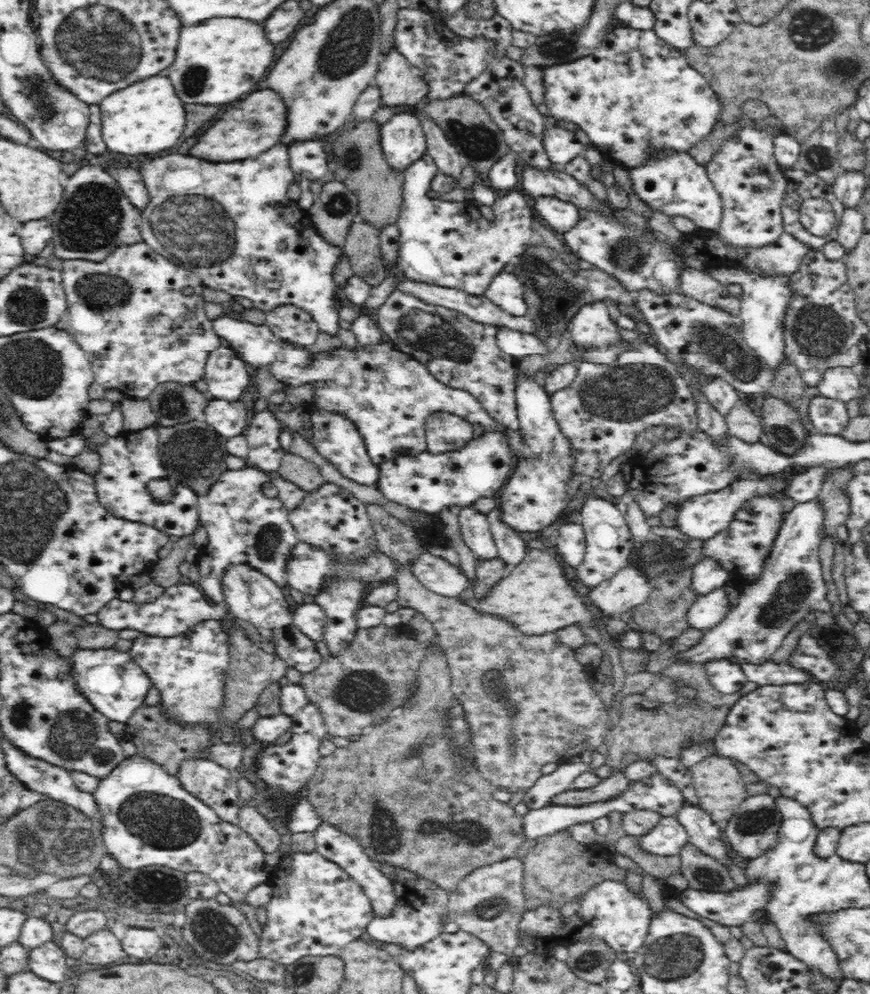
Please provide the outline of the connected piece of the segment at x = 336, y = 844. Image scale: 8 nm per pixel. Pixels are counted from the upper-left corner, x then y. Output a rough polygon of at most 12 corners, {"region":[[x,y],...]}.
{"region":[[324,821],[316,850],[341,866],[374,914],[396,905],[392,881],[352,834]]}

